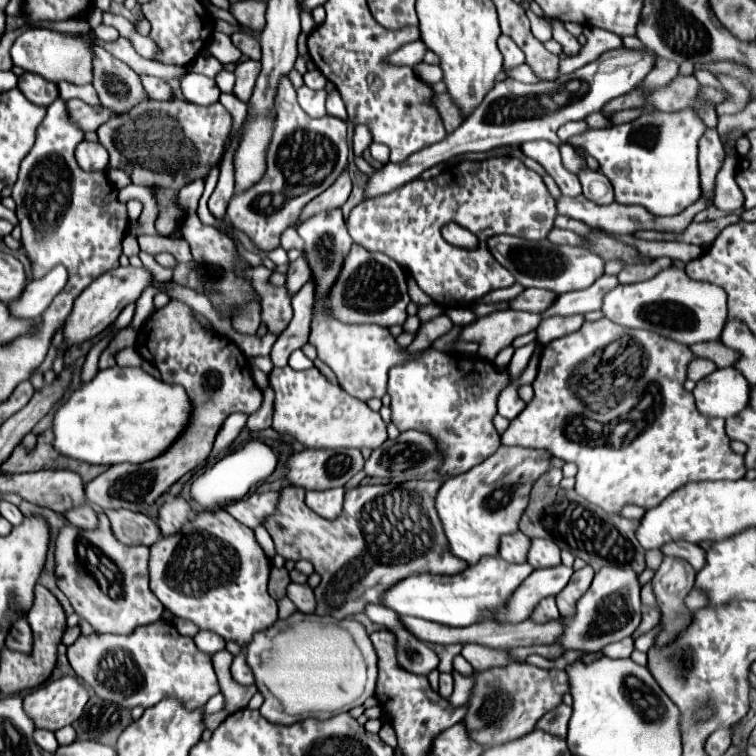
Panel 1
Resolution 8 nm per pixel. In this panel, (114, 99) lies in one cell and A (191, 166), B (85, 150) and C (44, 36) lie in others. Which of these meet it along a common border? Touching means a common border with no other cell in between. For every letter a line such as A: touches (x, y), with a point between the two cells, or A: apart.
A: touches (131, 107)
B: apart
C: touches (92, 64)

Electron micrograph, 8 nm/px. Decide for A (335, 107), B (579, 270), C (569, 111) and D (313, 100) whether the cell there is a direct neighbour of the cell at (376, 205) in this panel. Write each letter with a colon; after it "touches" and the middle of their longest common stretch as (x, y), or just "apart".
A: apart
B: touches (512, 235)
C: touches (392, 190)
D: apart

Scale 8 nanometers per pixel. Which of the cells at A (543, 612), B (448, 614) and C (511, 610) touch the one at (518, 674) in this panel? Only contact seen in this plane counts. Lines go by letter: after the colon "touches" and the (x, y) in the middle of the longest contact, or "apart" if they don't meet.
A: apart
B: apart
C: apart

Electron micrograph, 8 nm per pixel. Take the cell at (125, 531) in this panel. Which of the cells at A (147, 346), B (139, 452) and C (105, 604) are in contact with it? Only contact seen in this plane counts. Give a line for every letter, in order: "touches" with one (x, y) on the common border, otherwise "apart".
A: touches (126, 509)
B: apart
C: touches (117, 538)

